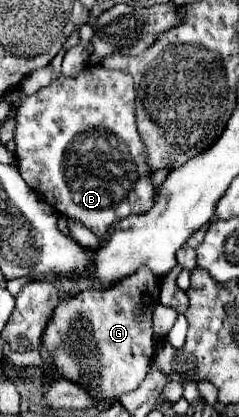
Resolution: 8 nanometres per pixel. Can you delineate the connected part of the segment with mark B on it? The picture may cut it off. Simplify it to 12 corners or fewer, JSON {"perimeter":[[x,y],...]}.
{"perimeter":[[130,74],[16,108],[24,182],[98,238],[158,196]]}

